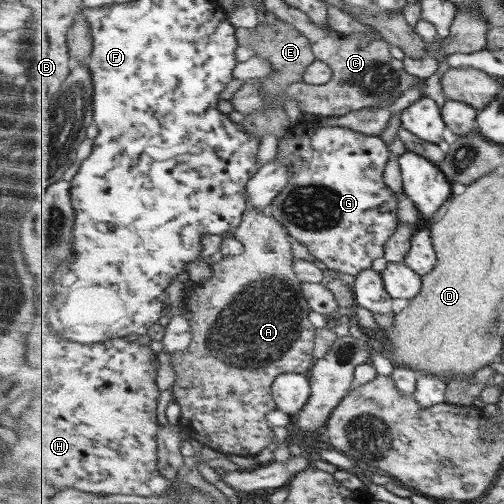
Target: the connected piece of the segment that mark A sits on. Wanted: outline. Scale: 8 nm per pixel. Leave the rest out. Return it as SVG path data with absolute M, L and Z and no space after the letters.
M248 208L245 211L242 223L232 235L245 245L245 252L238 256L226 256L217 264L212 264L213 276L207 282L195 283L187 290L183 290L184 304L188 307L188 311L192 313L190 318L192 343L189 345L188 351L183 350L183 352L175 352L175 354L170 355L170 365L175 375L169 393L174 397L174 401L181 406L181 420L179 420L177 426L181 426L193 439L226 455L259 455L267 447L274 447L279 441L273 431L269 429L271 424L267 420L267 414L278 409L273 393L275 379L282 374L299 373L303 375L305 372L310 372L311 366L314 366L317 359L314 355L317 329L311 325L311 320L309 320L309 312L312 308L302 293L303 282L299 280L298 273L294 269L296 259L294 258L293 239L283 221L277 220L267 212L260 212L256 208Z

